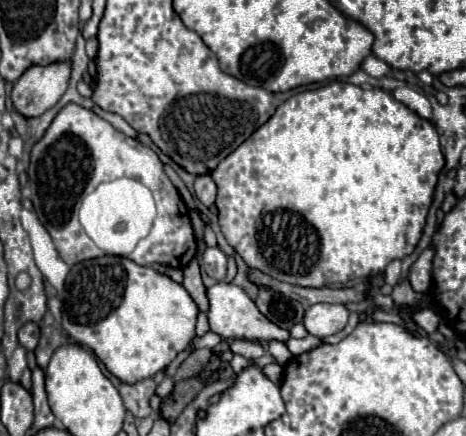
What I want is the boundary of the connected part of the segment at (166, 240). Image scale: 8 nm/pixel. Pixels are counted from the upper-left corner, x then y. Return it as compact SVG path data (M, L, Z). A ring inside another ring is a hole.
M69 103L57 113L45 135L31 149L27 177L39 221L51 233L61 259L69 265L97 257L97 253L89 253L89 239L83 233L77 213L83 197L91 193L93 187L117 177L137 179L151 189L157 203L157 217L151 227L151 231L155 231L155 247L149 249L141 243L135 247L131 259L139 265L165 263L183 269L195 255L197 243L191 221L187 217L187 209L179 197L179 191L163 173L163 163L159 161L159 157L149 147L117 131L109 121L101 119L91 109Z

